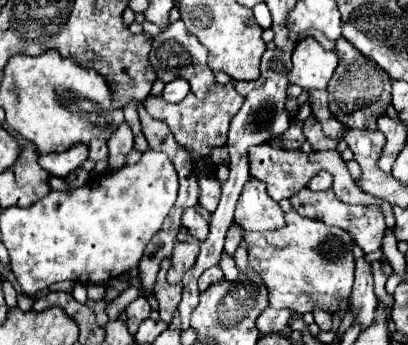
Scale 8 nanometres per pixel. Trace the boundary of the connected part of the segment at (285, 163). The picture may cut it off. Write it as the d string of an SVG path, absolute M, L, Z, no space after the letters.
M269 143L263 145L255 145L249 151L249 163L251 163L251 177L263 181L267 185L267 193L275 199L291 199L291 195L295 195L299 189L305 189L311 181L311 177L315 177L319 173L319 169L327 169L329 173L333 173L333 191L335 195L343 201L343 203L359 203L359 205L379 205L379 199L365 195L355 181L351 179L345 161L341 159L341 153L337 151L317 151L317 153L303 153L303 151L283 151L277 147L271 147Z

